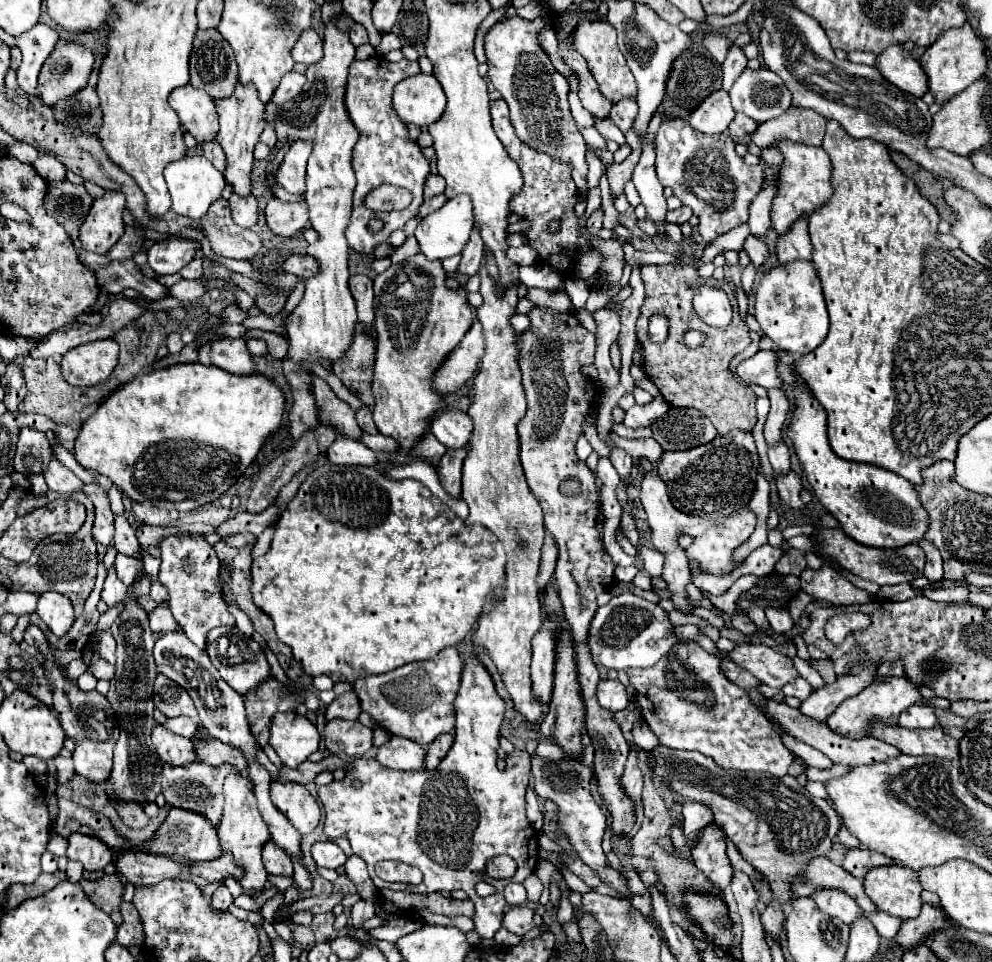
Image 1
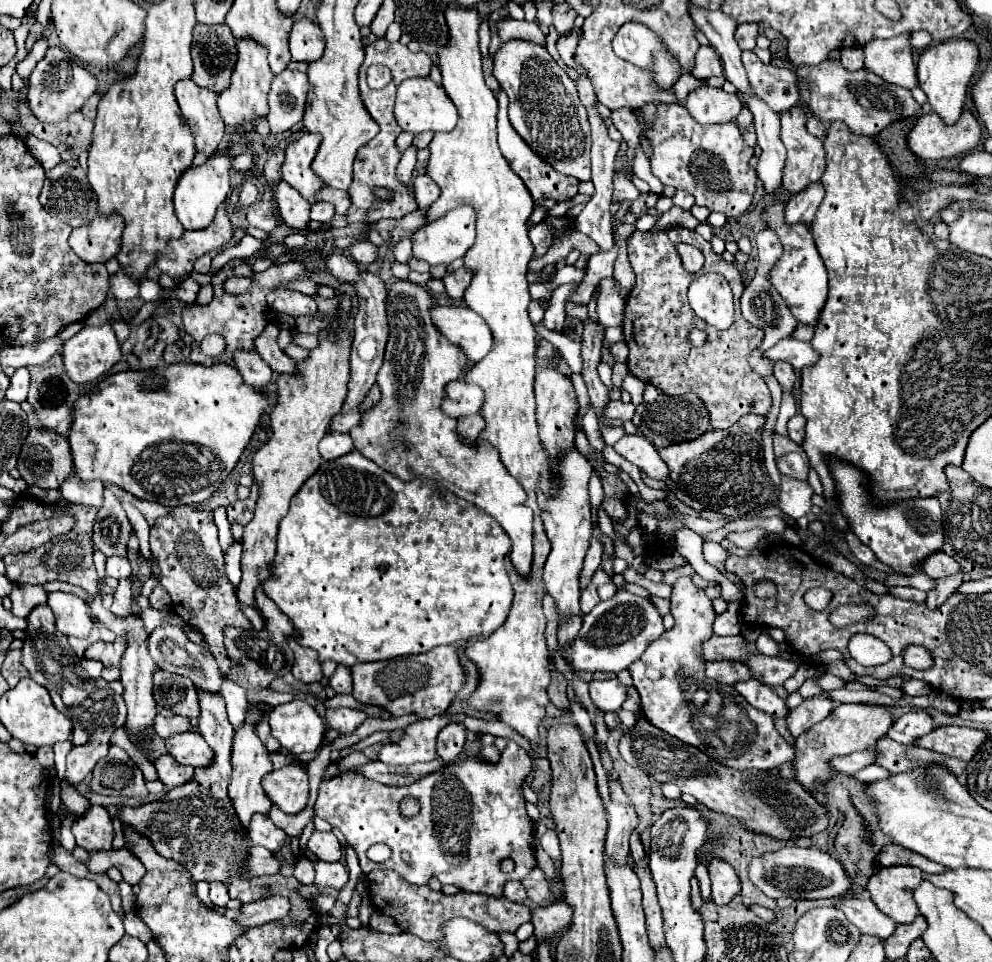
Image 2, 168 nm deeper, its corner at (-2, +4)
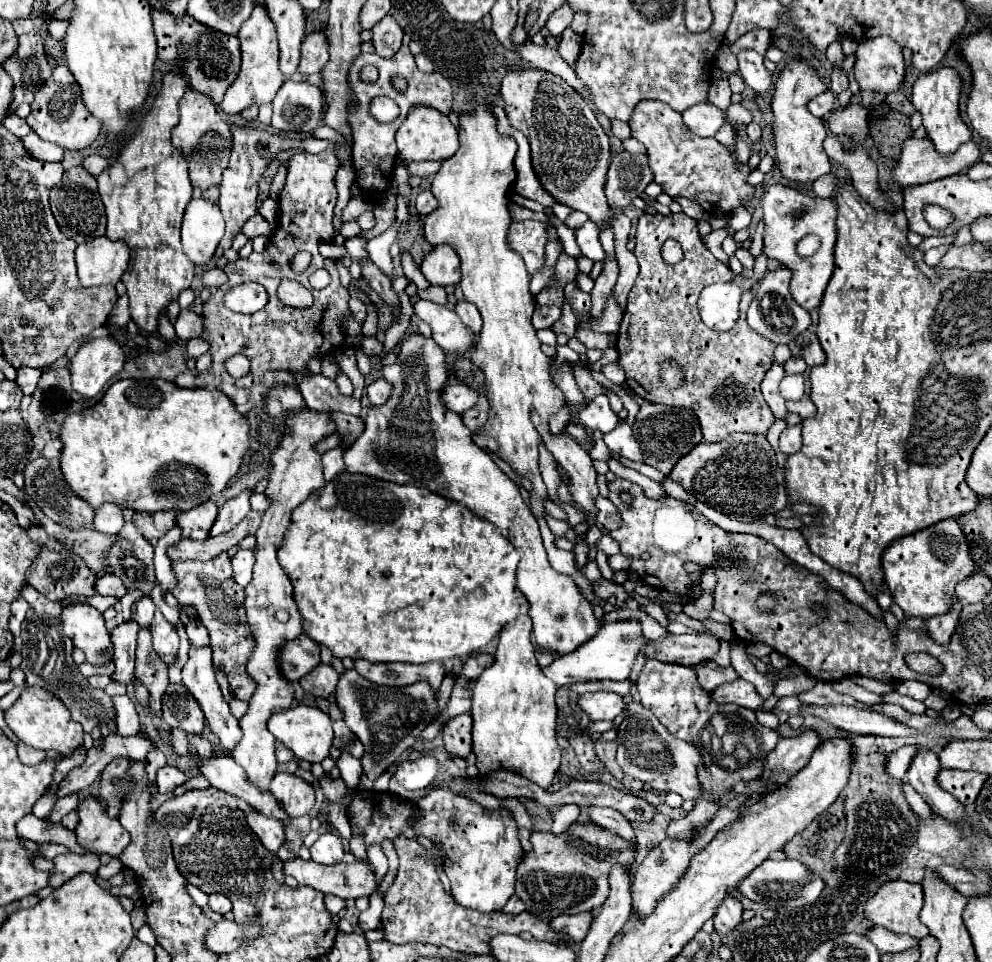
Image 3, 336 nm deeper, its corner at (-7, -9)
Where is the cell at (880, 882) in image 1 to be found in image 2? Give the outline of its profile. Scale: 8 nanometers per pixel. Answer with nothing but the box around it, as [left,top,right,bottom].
[867,866,923,924]

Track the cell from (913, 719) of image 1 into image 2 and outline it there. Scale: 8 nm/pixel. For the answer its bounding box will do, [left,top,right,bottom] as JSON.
[887,710,935,744]

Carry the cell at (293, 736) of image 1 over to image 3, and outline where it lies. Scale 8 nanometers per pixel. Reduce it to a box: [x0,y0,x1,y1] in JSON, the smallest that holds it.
[268,705,332,763]

